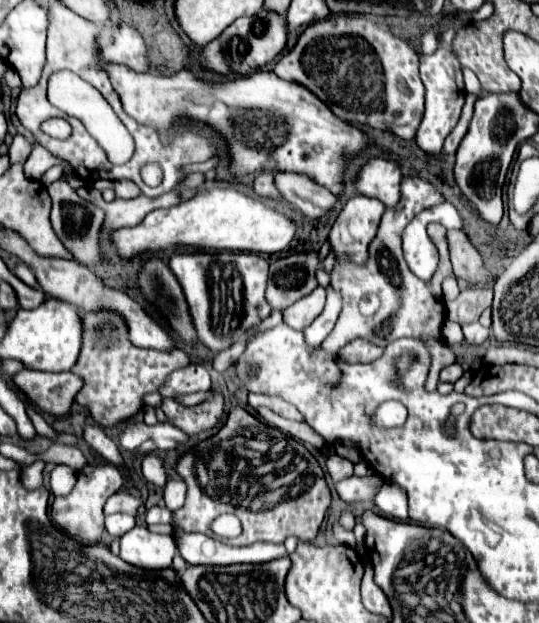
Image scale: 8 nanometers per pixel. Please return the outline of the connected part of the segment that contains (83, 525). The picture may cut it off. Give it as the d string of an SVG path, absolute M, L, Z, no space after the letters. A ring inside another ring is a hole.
M87 462L79 472L77 472L77 484L67 496L57 496L51 504L51 516L53 520L67 532L71 534L77 542L81 544L93 544L101 538L105 526L103 526L103 504L107 502L109 496L121 490L123 486L123 474L119 472L117 466L105 462Z

